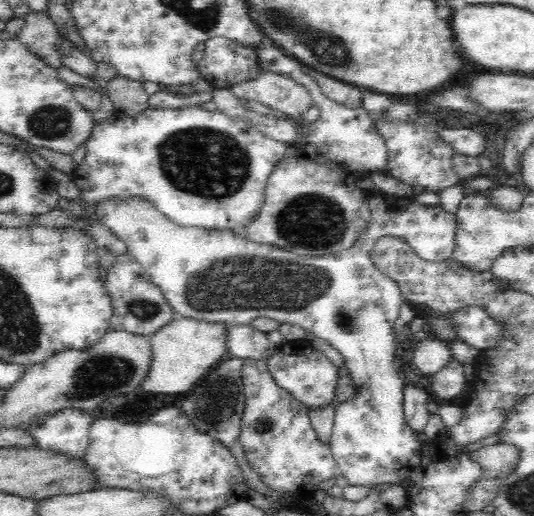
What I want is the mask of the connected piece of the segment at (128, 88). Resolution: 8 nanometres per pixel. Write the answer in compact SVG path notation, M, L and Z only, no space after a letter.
M117 77L108 83L105 89L106 98L115 110L123 112L126 116L134 117L150 108L149 95L140 82Z

